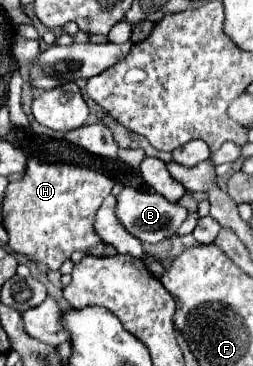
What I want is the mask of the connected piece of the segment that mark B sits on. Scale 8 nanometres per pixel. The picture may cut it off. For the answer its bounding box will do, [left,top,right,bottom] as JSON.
[114,187,186,243]

